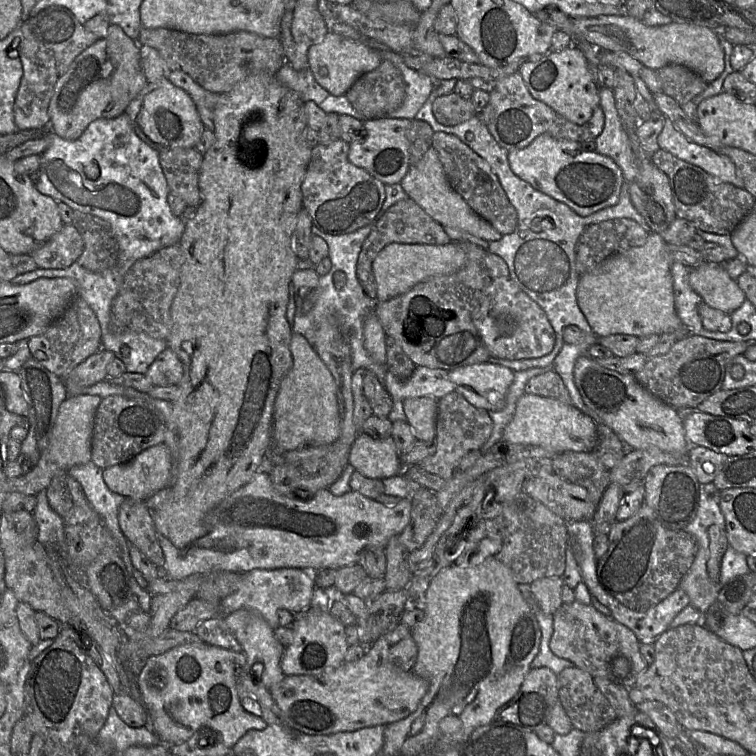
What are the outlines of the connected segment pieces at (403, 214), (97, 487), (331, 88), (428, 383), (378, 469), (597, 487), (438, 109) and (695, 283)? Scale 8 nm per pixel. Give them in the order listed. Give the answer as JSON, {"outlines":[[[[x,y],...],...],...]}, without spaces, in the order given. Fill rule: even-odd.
{"outlines":[[[[407,197],[393,204],[384,214],[377,217],[374,227],[362,244],[356,264],[356,275],[364,292],[376,298],[377,286],[372,271],[372,262],[377,254],[388,244],[428,244],[443,245],[451,241],[444,227],[429,216],[413,199]]],[[[90,460],[86,464],[70,468],[66,474],[72,476],[81,485],[91,507],[100,516],[117,542],[120,556],[128,572],[132,575],[133,564],[129,553],[130,543],[122,532],[118,520],[119,508],[126,497],[108,488],[102,472],[103,469]]],[[[328,31],[322,40],[308,50],[309,69],[315,80],[334,96],[345,95],[361,75],[375,70],[382,61],[380,54],[365,43],[345,38],[333,31]]],[[[386,336],[386,367],[385,389],[392,399],[404,401],[407,398],[430,396],[439,400],[456,389],[449,378],[449,371],[416,366],[404,353],[399,344],[390,336]]],[[[359,432],[351,445],[349,465],[363,476],[372,479],[386,479],[399,475],[406,467],[401,465],[400,456],[391,437],[374,438],[365,432]]],[[[593,452],[559,453],[552,459],[553,474],[573,484],[584,487],[589,500],[599,504],[610,484],[610,471]]],[[[455,92],[440,95],[432,102],[436,120],[445,126],[461,124],[476,115],[471,98],[464,98]]],[[[704,262],[693,267],[689,284],[706,304],[729,314],[740,308],[747,299],[737,281],[729,276],[721,263]]]]}

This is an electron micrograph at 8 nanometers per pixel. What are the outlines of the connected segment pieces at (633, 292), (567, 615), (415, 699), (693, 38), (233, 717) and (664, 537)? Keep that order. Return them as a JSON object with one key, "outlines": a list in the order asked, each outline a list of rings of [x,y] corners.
{"outlines":[[[[650,233],[643,246],[613,254],[581,275],[576,299],[596,336],[626,334],[643,338],[675,333],[679,340],[693,334],[676,311],[671,265],[667,243],[659,234]]],[[[577,600],[570,604],[562,603],[553,615],[553,634],[549,642],[551,651],[556,656],[571,661],[574,666],[588,672],[593,678],[603,677],[626,690],[634,686],[639,674],[648,667],[639,651],[639,643],[629,628],[603,615],[595,609],[593,604],[585,605]]],[[[387,634],[364,646],[365,654],[357,661],[345,661],[339,667],[317,676],[285,676],[280,684],[272,689],[272,696],[288,728],[310,735],[330,735],[365,727],[386,726],[413,713],[428,690],[428,682],[412,671],[401,670],[390,661]]],[[[628,14],[571,19],[578,33],[592,45],[602,51],[626,52],[644,66],[656,71],[668,64],[681,64],[711,83],[725,68],[725,53],[719,35],[709,27],[674,22],[650,27]]],[[[203,643],[180,645],[146,659],[145,666],[137,678],[143,704],[153,727],[153,732],[165,744],[181,743],[191,738],[200,729],[211,729],[220,734],[224,745],[232,749],[236,742],[251,729],[263,730],[267,723],[263,718],[245,710],[238,695],[238,684],[245,671],[246,656]]],[[[645,501],[632,517],[616,521],[607,536],[608,550],[597,560],[599,583],[608,594],[634,611],[646,611],[672,594],[698,550],[696,540],[686,531],[663,527]]]]}

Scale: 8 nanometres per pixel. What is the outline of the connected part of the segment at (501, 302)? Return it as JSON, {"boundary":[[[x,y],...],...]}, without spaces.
{"boundary":[[[510,276],[492,279],[471,316],[492,357],[507,360],[539,358],[554,347],[556,336],[546,313]]]}

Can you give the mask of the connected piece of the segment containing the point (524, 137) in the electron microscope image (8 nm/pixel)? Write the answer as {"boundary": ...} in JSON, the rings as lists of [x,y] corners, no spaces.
{"boundary":[[[518,71],[498,79],[495,88],[490,92],[489,99],[489,104],[492,107],[492,119],[487,124],[488,130],[498,144],[508,151],[522,149],[544,133],[556,139],[578,143],[595,141],[604,128],[605,115],[600,106],[594,109],[589,121],[577,125],[560,116],[545,103],[533,98]]]}

